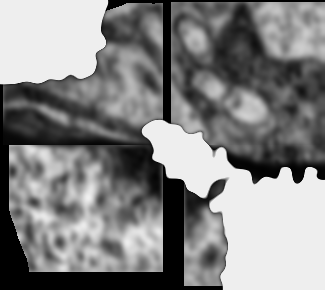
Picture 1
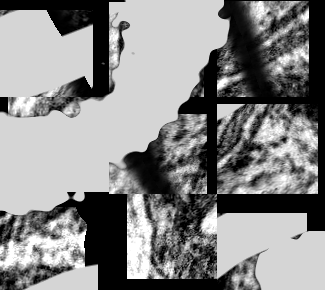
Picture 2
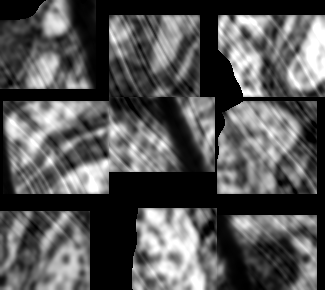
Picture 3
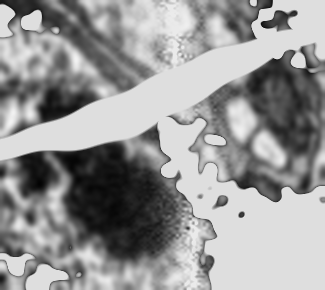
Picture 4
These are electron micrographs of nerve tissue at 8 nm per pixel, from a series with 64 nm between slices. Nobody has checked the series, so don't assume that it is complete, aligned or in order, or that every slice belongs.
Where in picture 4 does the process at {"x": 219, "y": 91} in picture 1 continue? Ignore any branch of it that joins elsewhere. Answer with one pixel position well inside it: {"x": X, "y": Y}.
{"x": 240, "y": 119}

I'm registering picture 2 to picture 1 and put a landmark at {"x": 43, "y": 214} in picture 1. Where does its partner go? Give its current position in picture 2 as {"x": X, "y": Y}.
{"x": 178, "y": 169}

